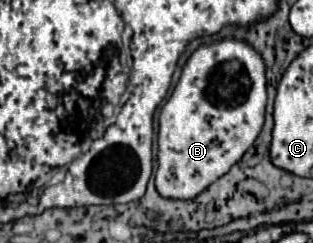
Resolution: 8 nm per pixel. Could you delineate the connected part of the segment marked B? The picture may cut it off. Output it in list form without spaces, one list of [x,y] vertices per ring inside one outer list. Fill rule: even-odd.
[[[219,40],[215,44],[199,48],[183,66],[179,84],[175,86],[171,98],[161,110],[159,116],[159,134],[157,134],[157,174],[155,186],[163,198],[191,200],[199,196],[209,184],[219,176],[227,174],[243,154],[253,146],[255,138],[263,128],[265,116],[265,64],[255,48],[241,40]]]

